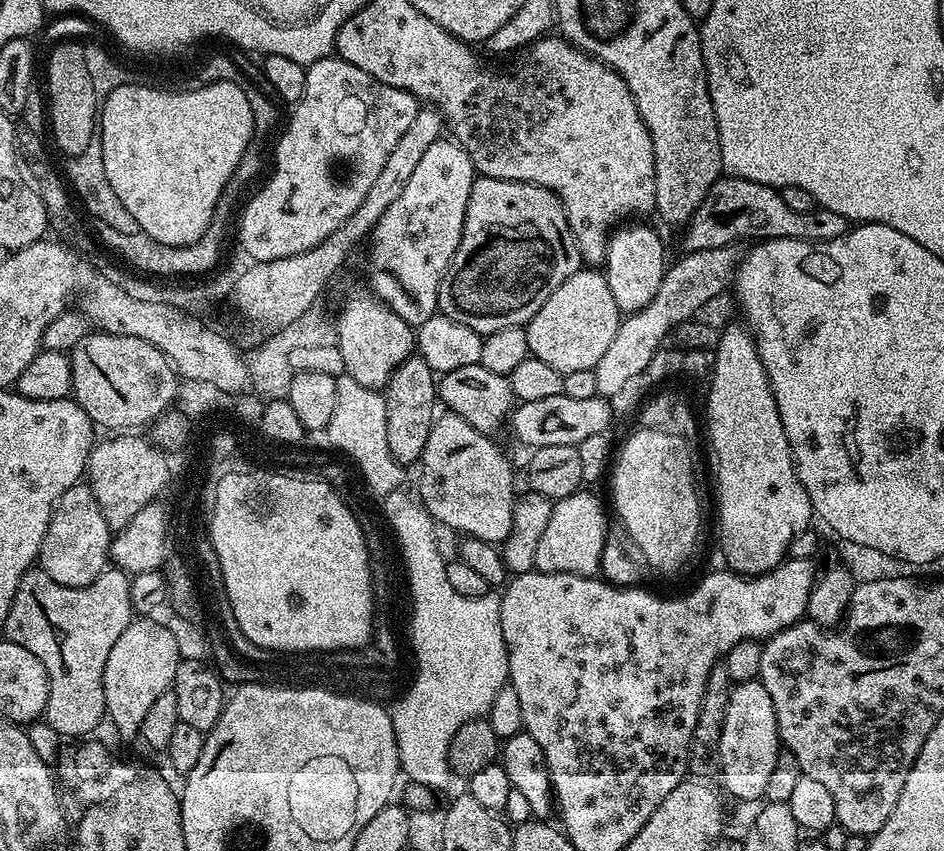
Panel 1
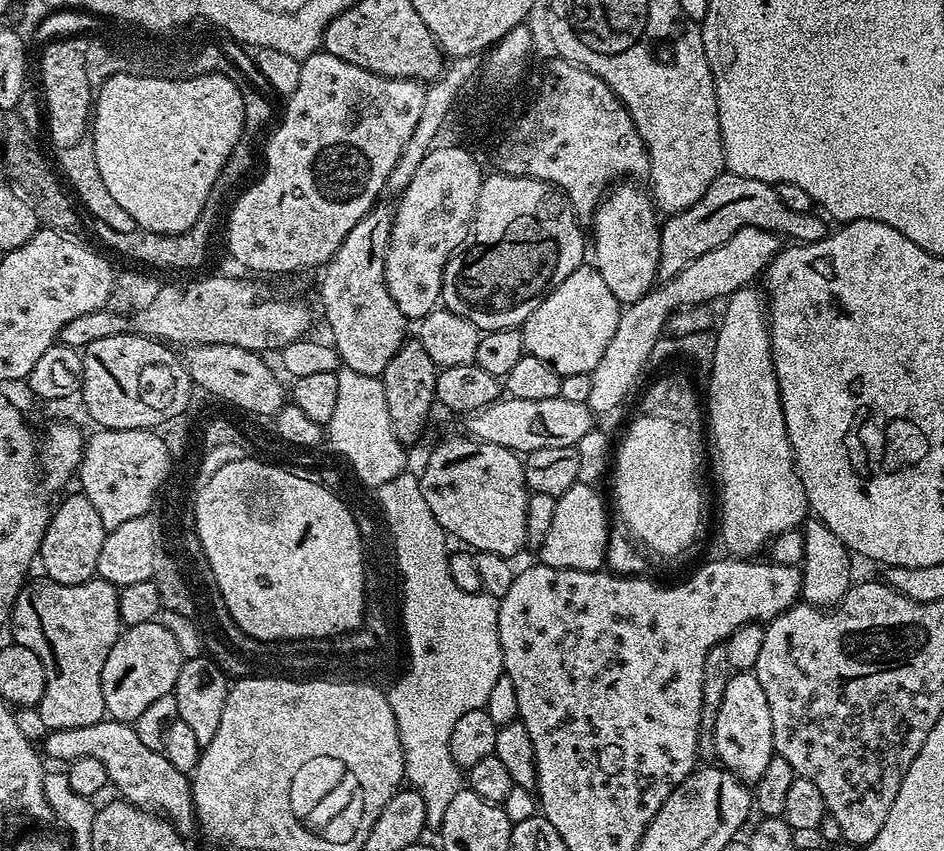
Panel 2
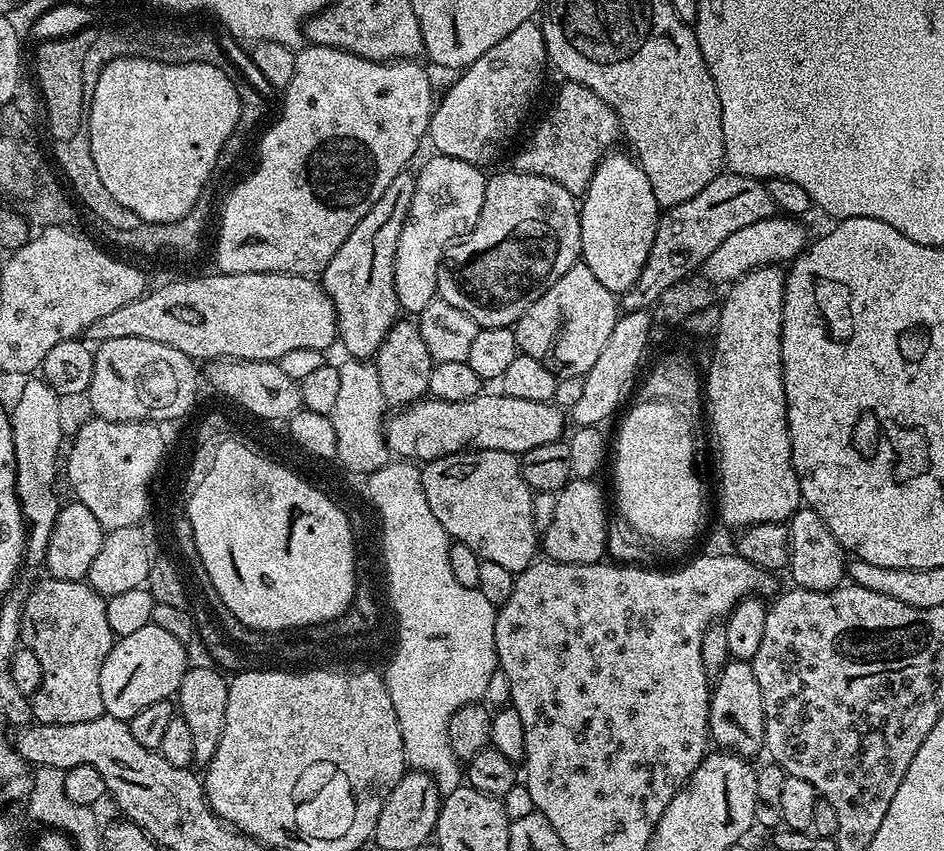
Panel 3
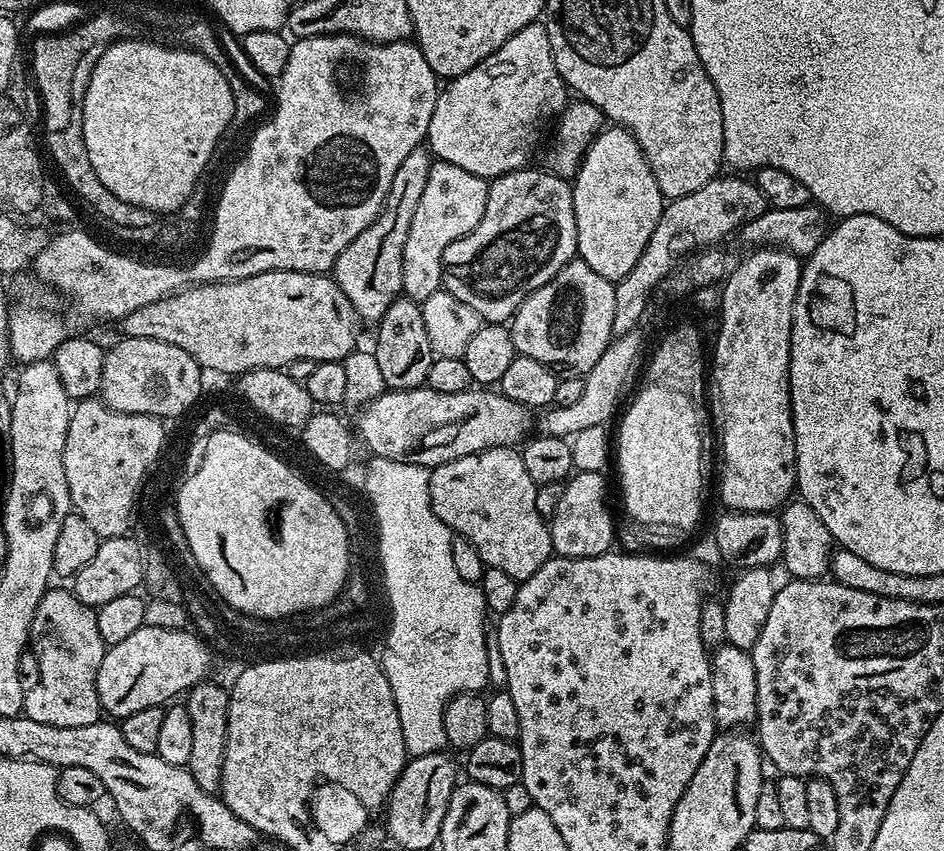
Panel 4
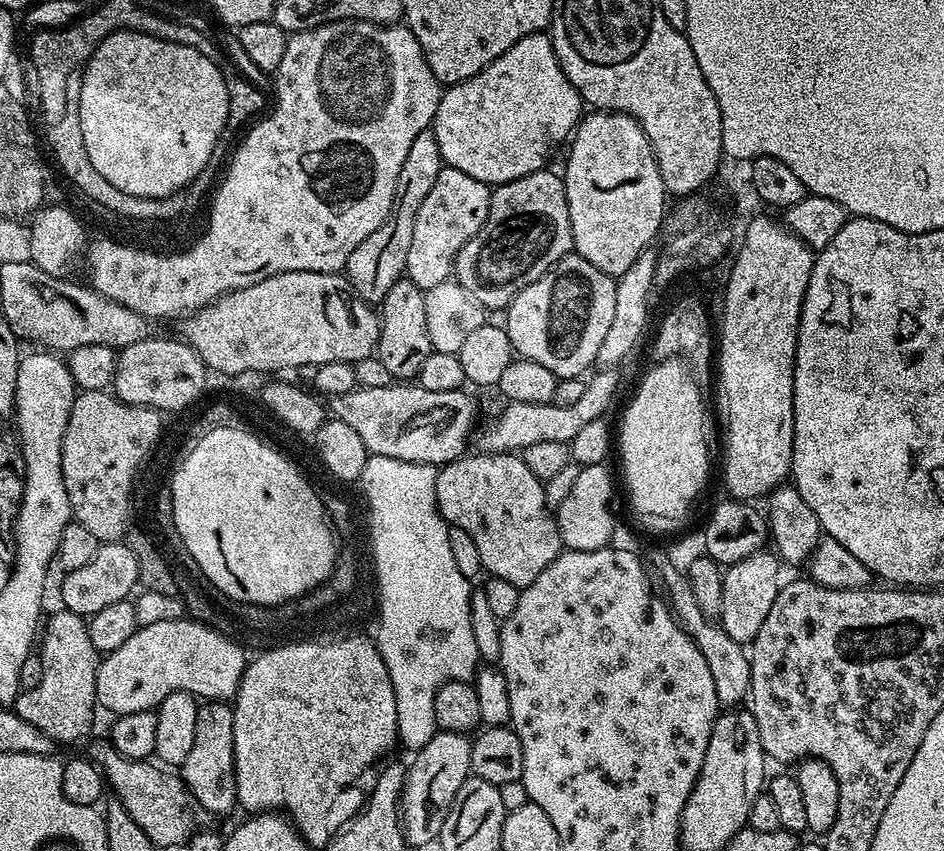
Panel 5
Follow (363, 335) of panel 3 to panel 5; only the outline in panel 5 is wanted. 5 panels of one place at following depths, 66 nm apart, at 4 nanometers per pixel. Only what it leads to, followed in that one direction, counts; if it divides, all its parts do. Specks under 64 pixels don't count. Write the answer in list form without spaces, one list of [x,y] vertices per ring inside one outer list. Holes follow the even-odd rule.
[[[431,130],[418,134],[406,154],[406,162],[402,162],[402,170],[398,173],[398,186],[392,203],[392,213],[350,254],[346,275],[352,283],[352,288],[370,305],[379,305],[386,298],[390,286],[405,275],[406,254],[410,254],[410,241],[414,235],[414,218],[418,218],[418,210],[425,200],[426,194],[434,187],[440,169],[445,162],[438,150],[438,138],[434,138]]]

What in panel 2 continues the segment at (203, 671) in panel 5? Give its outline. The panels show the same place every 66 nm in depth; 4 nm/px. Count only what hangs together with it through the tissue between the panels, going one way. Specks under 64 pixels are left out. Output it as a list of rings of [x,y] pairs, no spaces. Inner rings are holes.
[[[151,622],[125,627],[106,658],[106,666],[102,666],[102,698],[105,713],[111,719],[132,724],[138,718],[138,714],[142,714],[142,710],[146,710],[146,706],[152,705],[156,699],[162,698],[162,694],[173,694],[181,663],[178,642],[174,642],[174,637],[170,635],[170,630],[166,630],[166,626]]]

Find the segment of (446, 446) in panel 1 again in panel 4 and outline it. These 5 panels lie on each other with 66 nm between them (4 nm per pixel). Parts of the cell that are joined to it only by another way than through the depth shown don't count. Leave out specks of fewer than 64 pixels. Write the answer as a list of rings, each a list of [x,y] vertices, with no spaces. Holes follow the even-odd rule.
[[[515,447],[487,448],[474,454],[466,454],[466,458],[454,458],[450,462],[440,464],[429,471],[430,506],[438,518],[453,533],[466,538],[478,550],[478,558],[482,558],[485,568],[502,570],[510,574],[517,582],[530,578],[538,566],[542,566],[553,556],[552,530],[549,521],[538,514],[536,490],[538,485],[526,474],[526,462],[522,462],[520,452]]]

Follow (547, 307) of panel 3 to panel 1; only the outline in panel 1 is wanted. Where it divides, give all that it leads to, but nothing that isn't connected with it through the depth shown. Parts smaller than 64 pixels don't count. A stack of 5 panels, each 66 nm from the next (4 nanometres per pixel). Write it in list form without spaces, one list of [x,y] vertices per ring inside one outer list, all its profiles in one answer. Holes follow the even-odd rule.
[[[578,271],[566,278],[528,320],[529,353],[562,373],[593,370],[598,358],[606,354],[614,334],[618,334],[621,319],[622,313],[614,302],[614,294],[610,294],[603,271]]]

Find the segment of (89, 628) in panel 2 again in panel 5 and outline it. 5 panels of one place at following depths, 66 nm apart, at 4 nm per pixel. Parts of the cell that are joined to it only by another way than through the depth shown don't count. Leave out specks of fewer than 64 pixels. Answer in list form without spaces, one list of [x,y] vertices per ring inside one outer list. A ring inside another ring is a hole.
[[[59,610],[52,617],[47,617],[42,628],[42,635],[38,640],[38,655],[42,662],[42,682],[33,688],[25,688],[14,705],[14,711],[30,726],[42,730],[57,745],[72,744],[80,740],[92,728],[98,713],[98,701],[96,699],[96,671],[100,668],[101,653],[96,651],[94,643],[90,640],[88,625],[85,617],[67,610]]]

